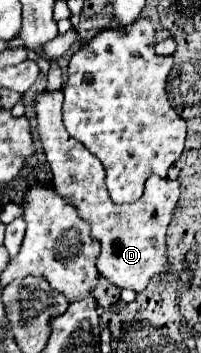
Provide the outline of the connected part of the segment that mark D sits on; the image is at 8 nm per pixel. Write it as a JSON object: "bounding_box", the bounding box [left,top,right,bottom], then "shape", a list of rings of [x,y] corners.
{"bounding_box":[35,90,179,292],"shape":[[[43,90],[37,94],[35,100],[37,132],[53,170],[53,188],[77,206],[79,216],[91,224],[93,236],[101,242],[101,256],[97,260],[101,276],[119,288],[143,292],[153,276],[171,272],[171,262],[167,260],[165,234],[179,202],[179,182],[151,176],[145,184],[143,196],[137,202],[113,204],[103,182],[101,162],[87,148],[81,148],[81,144],[77,144],[77,140],[73,140],[69,132],[65,132],[61,106],[63,106],[61,90],[57,92]]]}

